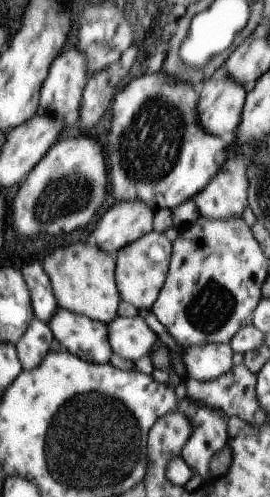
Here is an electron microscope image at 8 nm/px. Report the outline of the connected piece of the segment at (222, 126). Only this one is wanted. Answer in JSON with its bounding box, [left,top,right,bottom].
[197,68,246,138]

